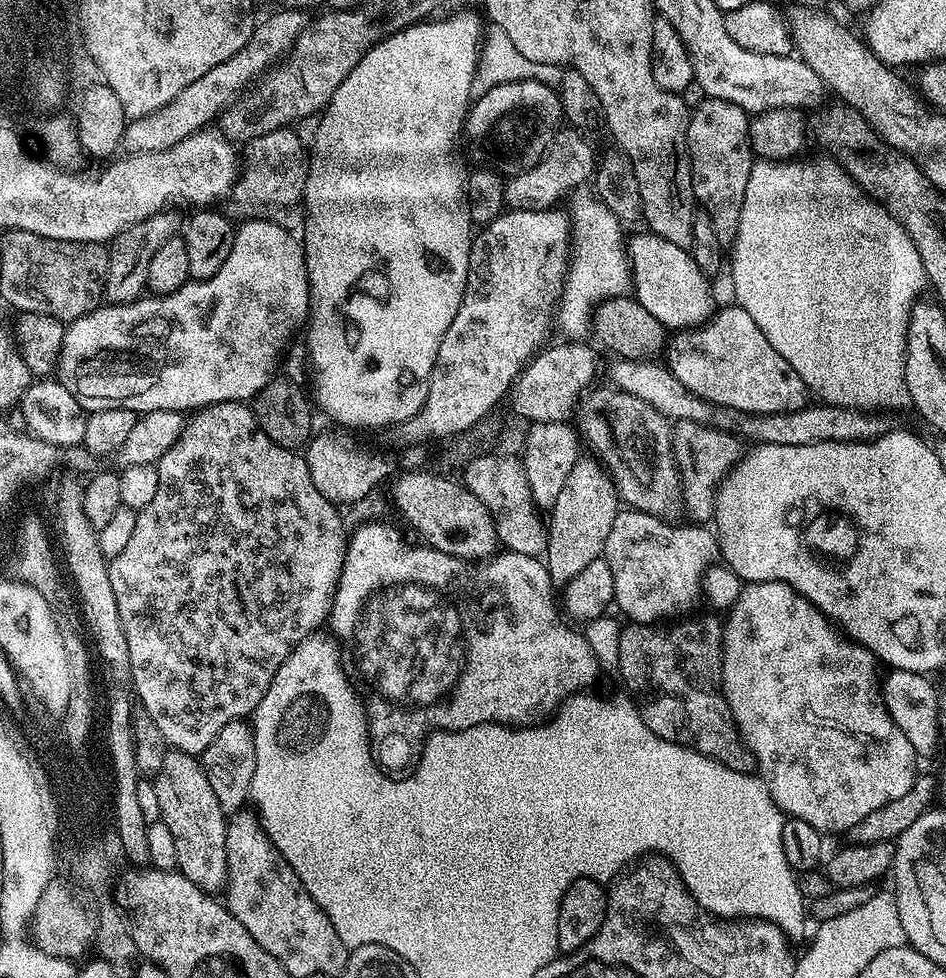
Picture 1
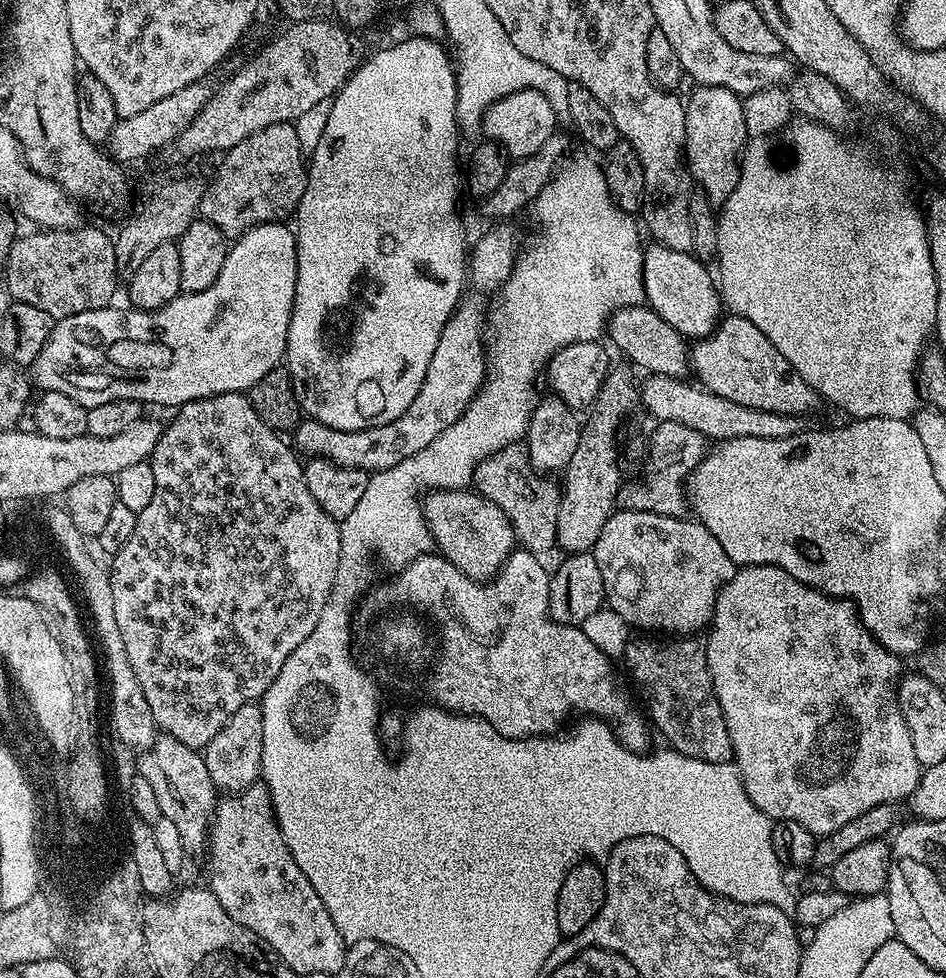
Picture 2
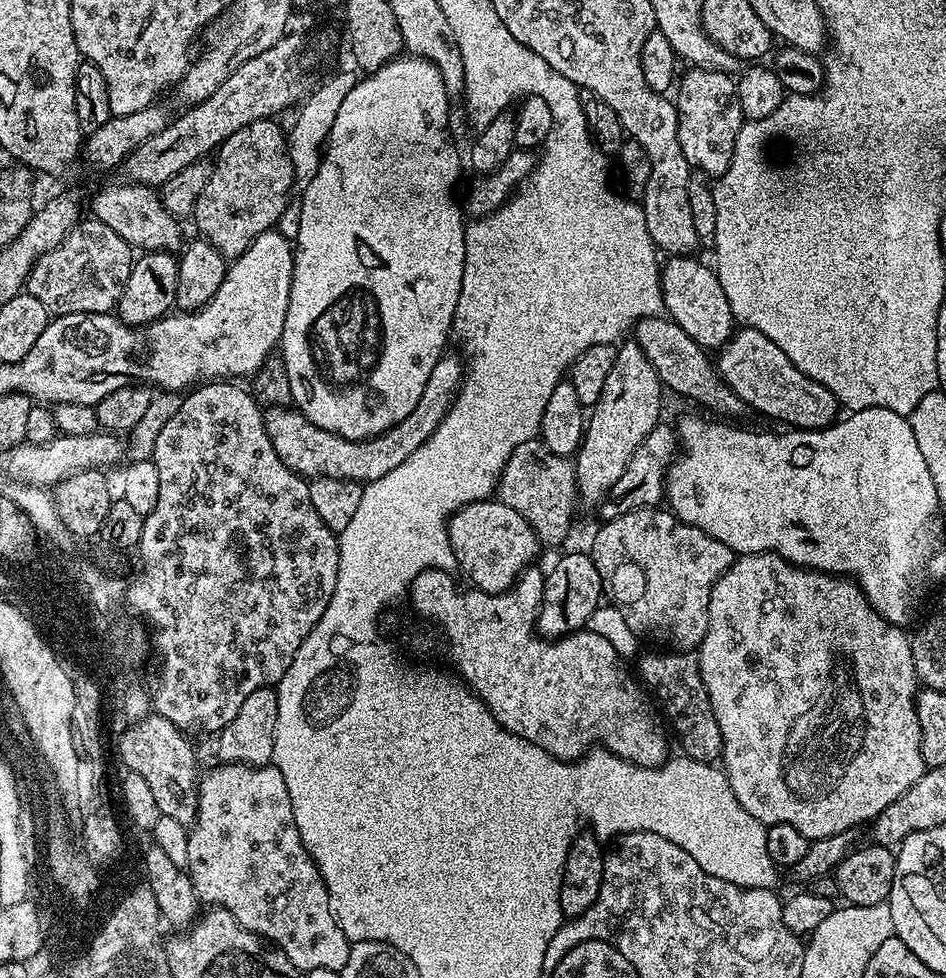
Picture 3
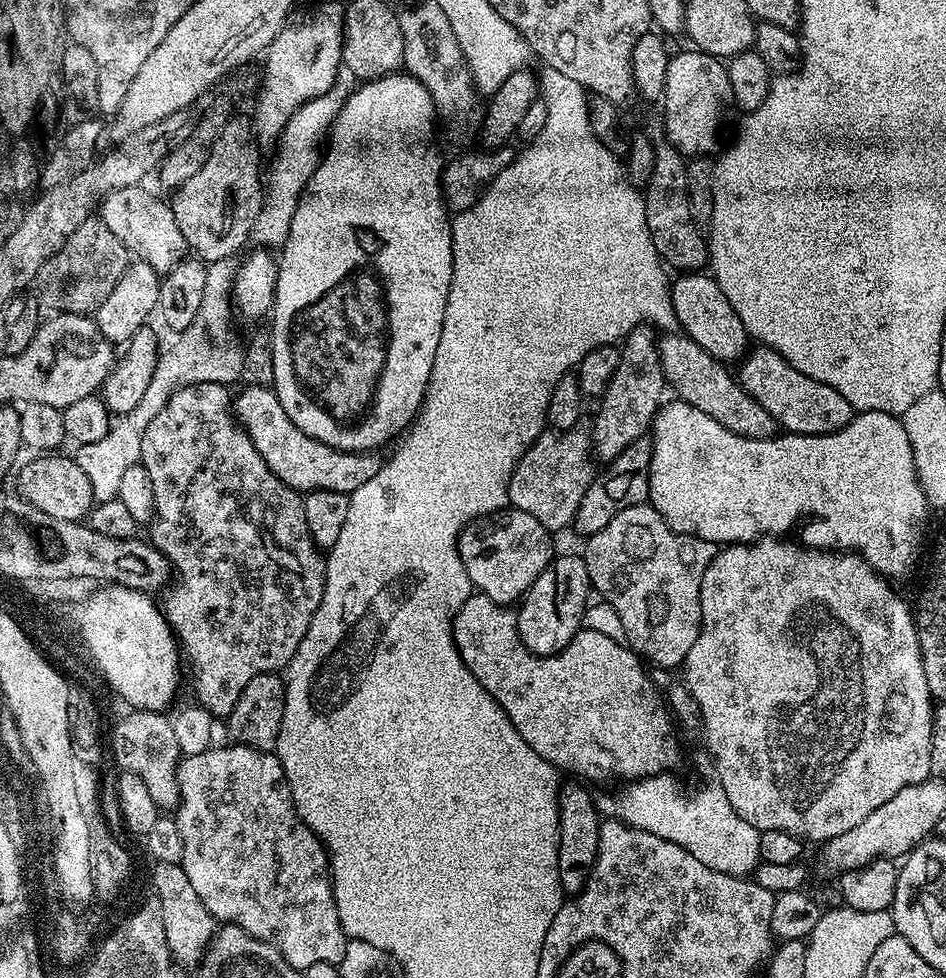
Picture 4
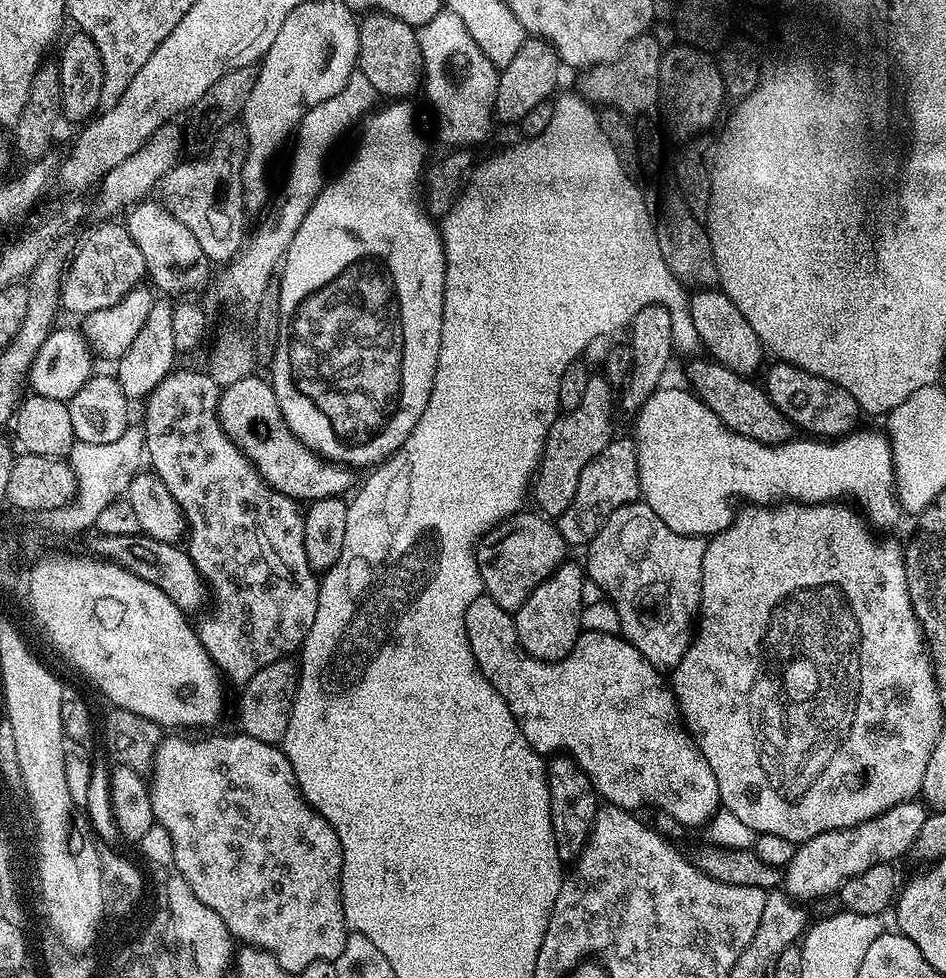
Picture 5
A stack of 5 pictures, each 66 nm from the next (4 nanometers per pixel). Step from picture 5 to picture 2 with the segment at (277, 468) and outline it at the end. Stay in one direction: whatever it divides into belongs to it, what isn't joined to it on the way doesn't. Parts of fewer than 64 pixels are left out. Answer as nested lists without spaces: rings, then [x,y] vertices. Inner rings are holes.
[[[467,300],[457,307],[446,322],[444,332],[438,338],[438,346],[434,346],[434,358],[430,358],[430,366],[426,366],[422,390],[418,390],[418,398],[410,402],[410,410],[406,410],[406,414],[394,418],[394,422],[366,430],[334,430],[322,422],[304,418],[294,429],[295,447],[305,457],[332,460],[343,468],[357,468],[369,474],[390,470],[390,466],[398,466],[398,462],[414,458],[418,450],[426,450],[426,446],[430,446],[430,442],[434,442],[442,430],[454,426],[454,422],[462,418],[484,385],[486,319],[479,302]]]

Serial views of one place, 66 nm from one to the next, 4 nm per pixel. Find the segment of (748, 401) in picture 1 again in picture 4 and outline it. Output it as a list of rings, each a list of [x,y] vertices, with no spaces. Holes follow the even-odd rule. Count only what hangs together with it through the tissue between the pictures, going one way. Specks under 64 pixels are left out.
[[[756,346],[739,361],[738,379],[758,402],[772,415],[777,425],[785,433],[797,436],[826,436],[845,428],[851,422],[854,410],[834,386],[826,386],[826,382],[818,382],[818,378],[810,378],[802,374],[802,370],[794,370],[773,348]]]

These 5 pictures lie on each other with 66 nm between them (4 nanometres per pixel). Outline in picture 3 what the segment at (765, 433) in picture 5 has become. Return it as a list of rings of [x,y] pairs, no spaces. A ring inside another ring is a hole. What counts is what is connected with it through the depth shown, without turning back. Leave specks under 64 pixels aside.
[[[667,315],[644,316],[636,323],[634,329],[634,343],[642,346],[642,354],[650,358],[650,366],[658,374],[661,385],[672,392],[677,392],[680,396],[685,396],[688,400],[694,400],[704,408],[709,408],[712,412],[717,412],[717,417],[732,418],[728,416],[740,416],[746,412],[744,405],[730,390],[730,386],[721,378],[717,365],[712,360],[709,353],[682,326],[678,326]]]

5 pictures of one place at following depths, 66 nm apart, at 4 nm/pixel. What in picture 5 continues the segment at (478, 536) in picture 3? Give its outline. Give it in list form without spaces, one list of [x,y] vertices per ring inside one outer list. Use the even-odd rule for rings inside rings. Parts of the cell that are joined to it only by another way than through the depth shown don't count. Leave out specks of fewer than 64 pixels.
[[[521,510],[514,513],[501,524],[493,526],[489,532],[485,532],[476,542],[476,565],[484,583],[484,592],[491,600],[498,602],[498,606],[502,606],[511,613],[515,613],[516,609],[522,606],[522,602],[526,602],[526,598],[530,598],[530,594],[534,594],[536,587],[546,578],[550,578],[553,570],[566,560],[566,556],[564,556],[566,545],[559,527],[539,511],[528,511]]]

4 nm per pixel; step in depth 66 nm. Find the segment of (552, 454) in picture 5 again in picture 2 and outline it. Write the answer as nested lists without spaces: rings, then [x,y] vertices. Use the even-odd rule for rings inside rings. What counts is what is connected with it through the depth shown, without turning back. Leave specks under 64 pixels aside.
[[[517,442],[507,444],[493,456],[487,456],[476,468],[474,477],[475,491],[484,499],[494,502],[512,522],[521,549],[537,554],[553,551],[558,534],[558,510],[562,488],[552,478],[545,478],[536,471],[527,447]]]

